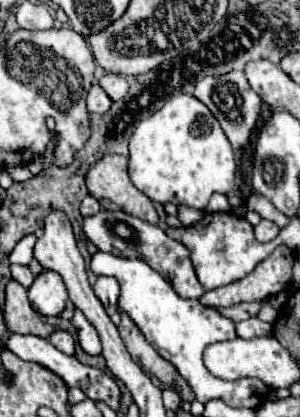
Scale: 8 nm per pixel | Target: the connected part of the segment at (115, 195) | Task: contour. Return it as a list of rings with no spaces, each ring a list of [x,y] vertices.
[[[103,155],[87,171],[87,189],[95,199],[107,199],[121,211],[157,225],[157,211],[147,195],[131,183],[127,159],[121,155]]]

